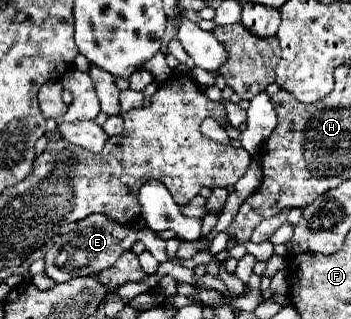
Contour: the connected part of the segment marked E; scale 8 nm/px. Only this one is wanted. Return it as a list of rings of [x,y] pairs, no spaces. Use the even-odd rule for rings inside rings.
[[[96,213],[96,215],[88,215],[86,219],[78,221],[76,231],[62,235],[52,249],[48,249],[46,253],[46,269],[44,273],[54,279],[56,283],[66,283],[68,279],[74,277],[84,277],[84,275],[96,275],[102,269],[112,267],[112,263],[116,263],[116,259],[128,251],[136,241],[142,241],[146,245],[148,251],[152,251],[152,255],[156,257],[158,263],[164,263],[168,259],[166,255],[166,241],[158,239],[148,227],[140,229],[140,231],[132,231],[130,227],[122,225],[122,223],[114,223],[112,219]]]

